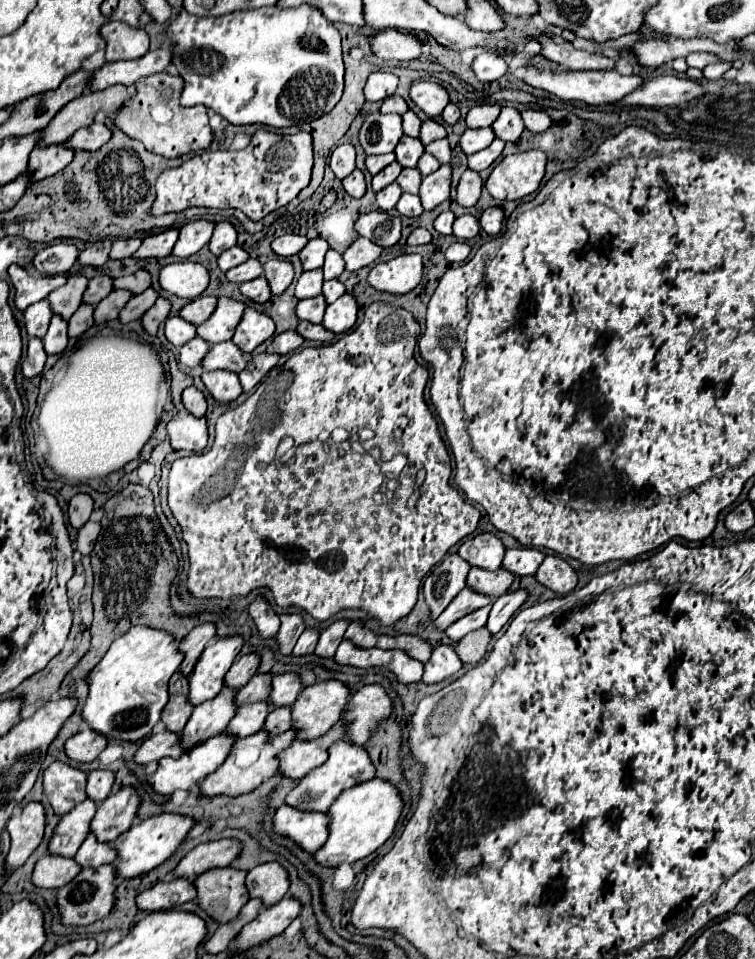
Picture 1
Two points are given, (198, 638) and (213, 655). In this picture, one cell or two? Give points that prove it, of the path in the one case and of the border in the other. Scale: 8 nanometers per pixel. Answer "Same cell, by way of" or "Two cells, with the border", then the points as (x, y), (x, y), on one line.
Two cells, with the border (189, 677), (192, 675), (192, 672), (196, 667), (197, 661), (200, 659), (200, 656), (202, 655), (202, 652), (206, 649), (206, 646), (215, 638)

